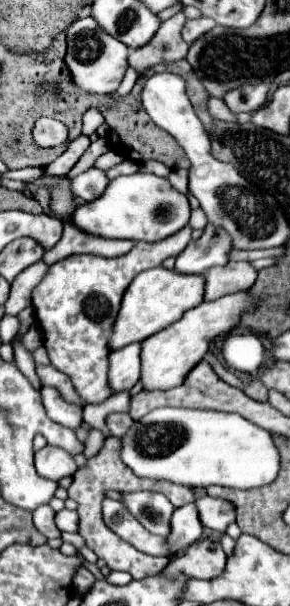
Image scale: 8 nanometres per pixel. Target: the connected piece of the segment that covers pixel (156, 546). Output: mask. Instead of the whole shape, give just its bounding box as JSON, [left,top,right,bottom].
[103,498,173,558]

